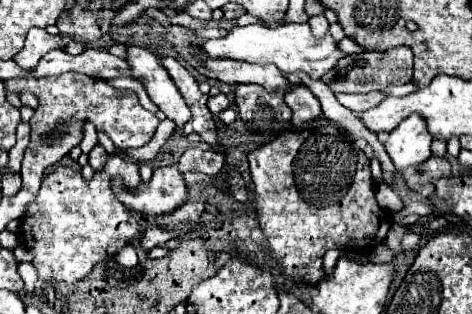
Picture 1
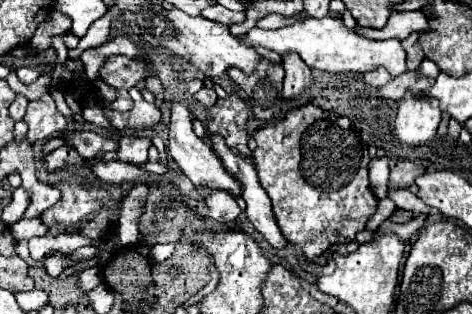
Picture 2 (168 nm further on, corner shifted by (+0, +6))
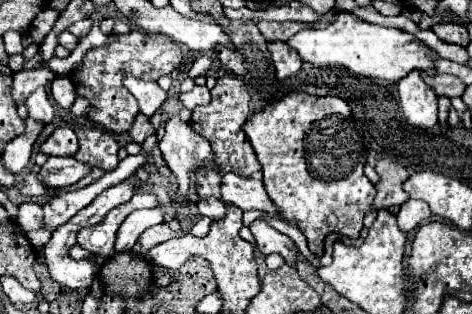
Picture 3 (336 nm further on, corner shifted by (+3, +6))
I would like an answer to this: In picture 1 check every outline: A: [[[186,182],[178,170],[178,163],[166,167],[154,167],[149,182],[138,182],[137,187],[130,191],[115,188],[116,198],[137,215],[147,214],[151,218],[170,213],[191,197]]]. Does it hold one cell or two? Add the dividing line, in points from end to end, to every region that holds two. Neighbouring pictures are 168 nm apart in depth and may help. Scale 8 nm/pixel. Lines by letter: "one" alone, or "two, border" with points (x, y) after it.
A: one

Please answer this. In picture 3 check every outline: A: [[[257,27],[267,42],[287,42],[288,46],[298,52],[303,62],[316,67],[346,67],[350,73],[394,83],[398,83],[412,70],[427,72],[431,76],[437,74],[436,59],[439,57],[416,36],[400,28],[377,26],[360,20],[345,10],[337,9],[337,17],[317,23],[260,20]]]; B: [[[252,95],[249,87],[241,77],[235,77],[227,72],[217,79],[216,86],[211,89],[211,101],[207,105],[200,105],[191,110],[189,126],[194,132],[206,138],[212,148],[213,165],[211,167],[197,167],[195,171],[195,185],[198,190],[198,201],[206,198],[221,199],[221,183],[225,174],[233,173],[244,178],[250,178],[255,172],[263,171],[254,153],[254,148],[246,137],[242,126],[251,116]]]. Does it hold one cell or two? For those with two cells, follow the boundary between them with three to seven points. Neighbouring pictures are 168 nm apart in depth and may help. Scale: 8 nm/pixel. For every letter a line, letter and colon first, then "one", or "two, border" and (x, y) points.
A: two, border (335, 17), (334, 21), (325, 27), (304, 28), (293, 34), (286, 41)
B: one

